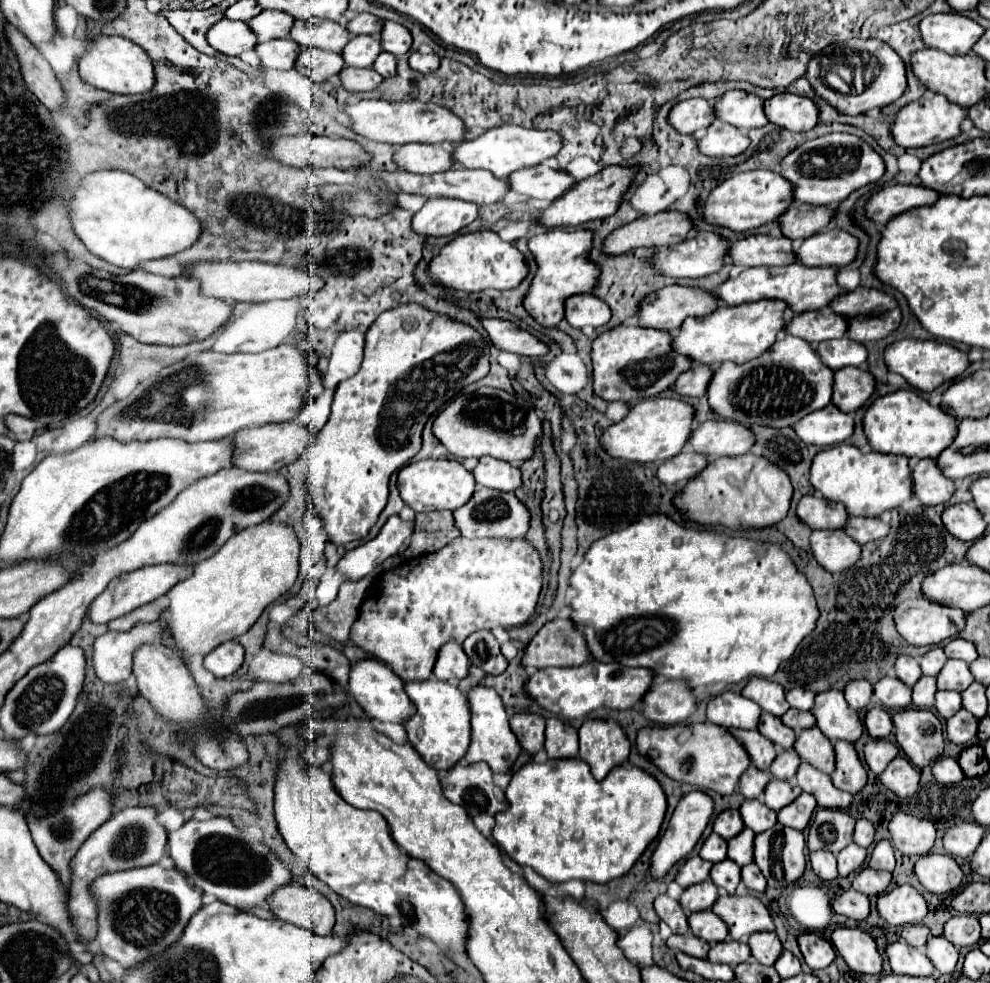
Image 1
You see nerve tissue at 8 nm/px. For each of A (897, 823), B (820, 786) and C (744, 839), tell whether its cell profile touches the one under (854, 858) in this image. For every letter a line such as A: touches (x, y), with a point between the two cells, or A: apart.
A: apart
B: apart
C: apart

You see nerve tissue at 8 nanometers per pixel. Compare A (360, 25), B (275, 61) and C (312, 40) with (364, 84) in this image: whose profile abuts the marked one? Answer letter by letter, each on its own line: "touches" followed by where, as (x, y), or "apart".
A: apart
B: apart
C: apart

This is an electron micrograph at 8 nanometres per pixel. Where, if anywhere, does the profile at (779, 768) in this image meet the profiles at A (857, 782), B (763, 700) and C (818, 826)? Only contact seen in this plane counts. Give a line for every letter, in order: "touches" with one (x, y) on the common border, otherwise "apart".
A: apart
B: apart
C: apart

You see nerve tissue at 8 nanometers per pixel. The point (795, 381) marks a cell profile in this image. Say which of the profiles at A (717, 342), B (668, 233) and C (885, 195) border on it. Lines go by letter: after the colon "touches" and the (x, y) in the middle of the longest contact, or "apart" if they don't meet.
A: touches (750, 359)
B: apart
C: apart

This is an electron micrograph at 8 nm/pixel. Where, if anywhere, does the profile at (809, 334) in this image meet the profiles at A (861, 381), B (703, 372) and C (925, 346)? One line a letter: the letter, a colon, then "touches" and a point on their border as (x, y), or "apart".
A: apart
B: apart
C: apart

